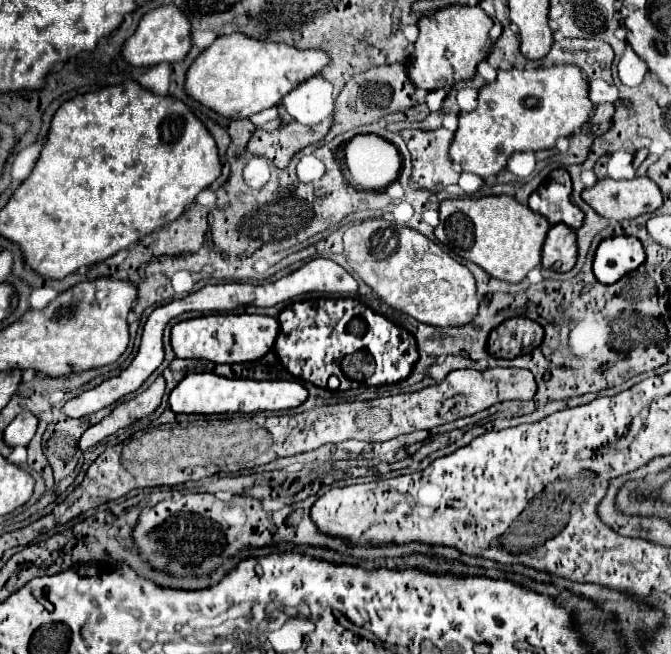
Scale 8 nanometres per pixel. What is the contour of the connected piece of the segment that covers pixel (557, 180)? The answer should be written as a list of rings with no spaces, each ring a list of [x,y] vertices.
[[[553,170],[529,198],[529,208],[543,214],[551,224],[567,224],[577,230],[583,224],[583,212],[571,202],[571,178],[567,170]]]

